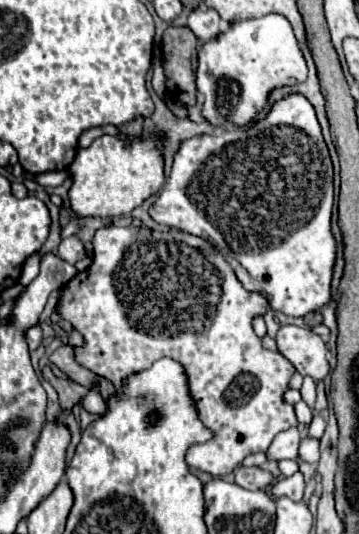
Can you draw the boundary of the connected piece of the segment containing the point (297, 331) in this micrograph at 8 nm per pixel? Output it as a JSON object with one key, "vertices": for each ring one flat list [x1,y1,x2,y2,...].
{"vertices":[[280,326,276,334,276,344,280,354,290,360,290,364,302,376,310,376,314,382,320,382,328,376,330,366,326,360,326,344,310,328,300,326]]}

